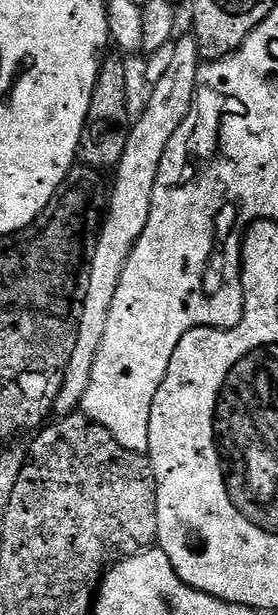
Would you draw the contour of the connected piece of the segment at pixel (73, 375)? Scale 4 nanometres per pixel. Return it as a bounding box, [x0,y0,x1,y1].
[53,35,203,415]

